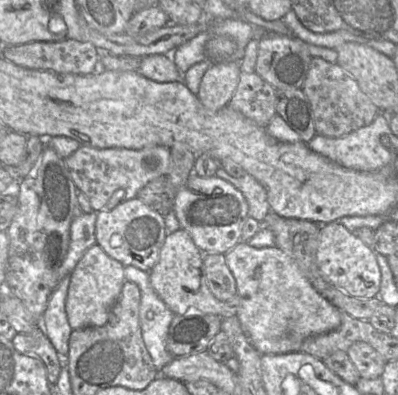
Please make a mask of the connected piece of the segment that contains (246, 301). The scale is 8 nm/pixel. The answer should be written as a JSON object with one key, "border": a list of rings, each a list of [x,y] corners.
{"border":[[[239,242],[225,258],[240,298],[236,317],[260,354],[299,352],[306,338],[340,326],[341,311],[315,290],[296,261],[277,246],[255,248]]]}

